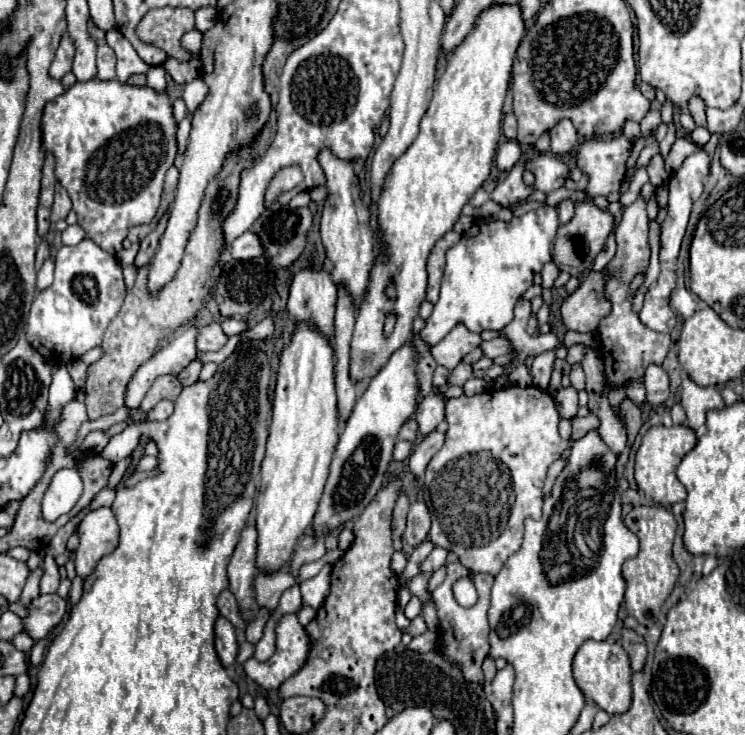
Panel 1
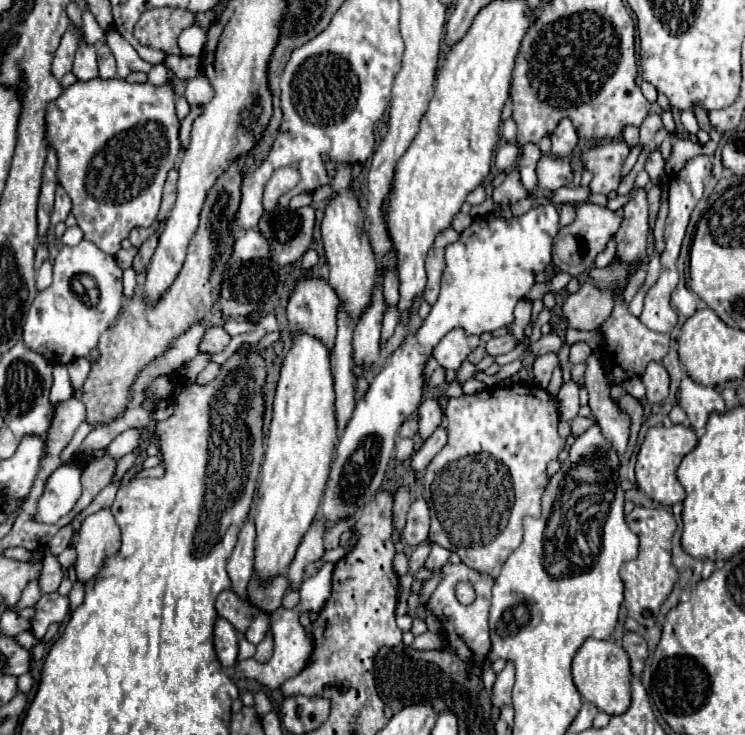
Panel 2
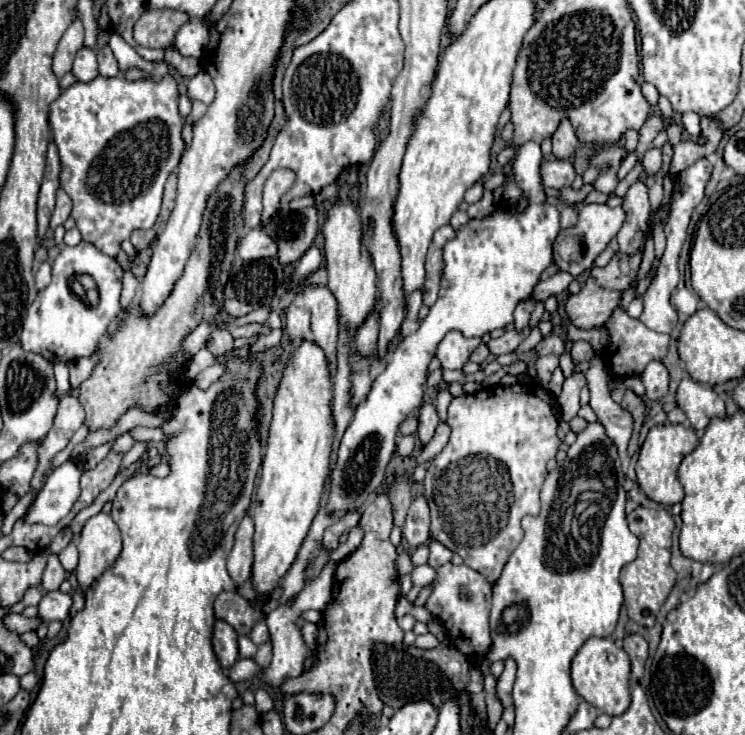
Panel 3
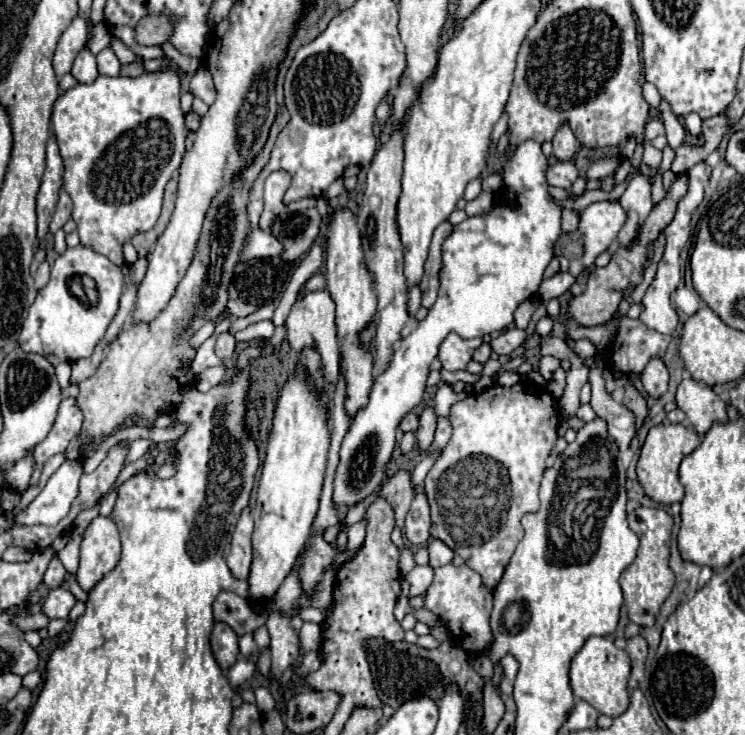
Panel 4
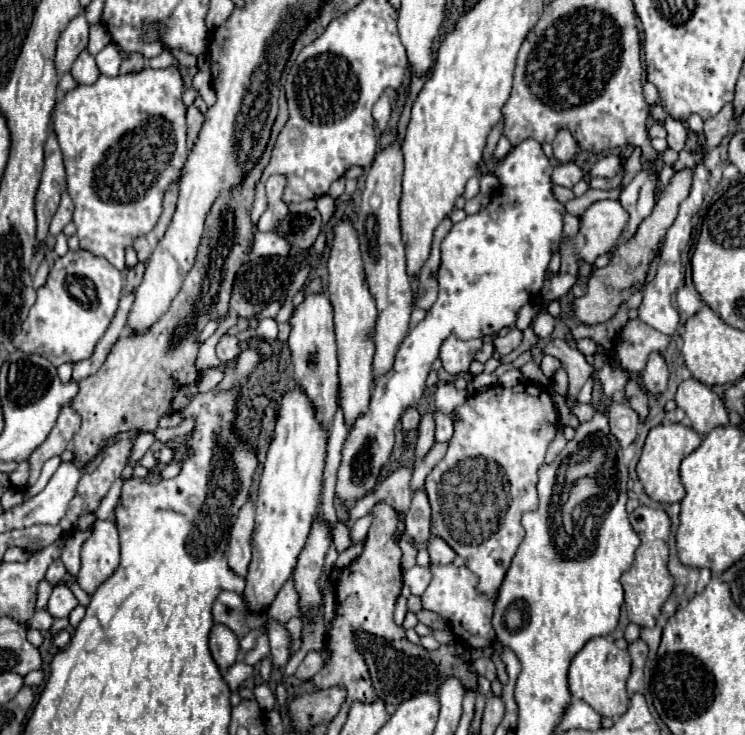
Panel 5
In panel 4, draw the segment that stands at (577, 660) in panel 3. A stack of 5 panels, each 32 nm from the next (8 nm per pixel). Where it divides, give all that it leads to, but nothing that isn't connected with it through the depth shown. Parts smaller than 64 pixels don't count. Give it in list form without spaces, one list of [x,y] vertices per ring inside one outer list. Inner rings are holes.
[[[600,636],[586,640],[586,644],[574,656],[570,668],[570,684],[576,698],[586,700],[600,714],[606,716],[620,716],[622,712],[626,712],[630,704],[628,676],[630,676],[630,656],[624,650],[616,648],[612,640]]]

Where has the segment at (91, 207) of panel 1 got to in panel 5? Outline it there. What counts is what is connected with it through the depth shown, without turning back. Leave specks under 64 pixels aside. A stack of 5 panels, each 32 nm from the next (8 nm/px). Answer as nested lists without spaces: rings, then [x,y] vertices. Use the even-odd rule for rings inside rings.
[[[170,66],[170,68],[164,68],[164,70],[152,70],[152,68],[144,68],[140,74],[120,74],[120,76],[100,76],[94,84],[90,86],[84,86],[84,84],[78,84],[74,90],[66,92],[66,96],[56,102],[54,106],[54,132],[58,136],[58,144],[60,144],[60,150],[62,150],[62,156],[64,156],[64,166],[66,166],[66,190],[74,202],[74,224],[76,224],[76,234],[80,238],[80,248],[88,248],[90,252],[96,252],[96,256],[104,256],[112,266],[124,270],[126,264],[124,264],[124,248],[126,246],[132,246],[132,240],[136,236],[142,236],[142,234],[148,234],[160,214],[162,214],[162,198],[164,198],[164,192],[168,188],[168,184],[172,180],[180,180],[180,168],[184,166],[184,160],[188,156],[188,146],[186,146],[186,108],[182,104],[182,92],[184,92],[184,86],[182,86],[182,76],[178,72],[176,66]]]

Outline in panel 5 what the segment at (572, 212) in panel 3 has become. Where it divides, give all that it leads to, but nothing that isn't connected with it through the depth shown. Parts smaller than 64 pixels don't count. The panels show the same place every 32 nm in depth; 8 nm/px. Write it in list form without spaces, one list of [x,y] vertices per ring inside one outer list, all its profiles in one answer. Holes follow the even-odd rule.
[[[564,212],[564,236],[572,238],[578,232],[578,226],[580,226],[580,218],[570,212]]]

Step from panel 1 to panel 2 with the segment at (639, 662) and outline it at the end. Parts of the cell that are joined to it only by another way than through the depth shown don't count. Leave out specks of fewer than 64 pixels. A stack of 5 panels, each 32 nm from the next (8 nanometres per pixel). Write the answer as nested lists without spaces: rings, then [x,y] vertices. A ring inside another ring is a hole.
[[[624,632],[622,638],[622,646],[630,656],[632,662],[632,674],[640,676],[644,670],[644,660],[648,656],[648,648],[646,648],[646,640],[642,636],[638,636],[636,632]]]

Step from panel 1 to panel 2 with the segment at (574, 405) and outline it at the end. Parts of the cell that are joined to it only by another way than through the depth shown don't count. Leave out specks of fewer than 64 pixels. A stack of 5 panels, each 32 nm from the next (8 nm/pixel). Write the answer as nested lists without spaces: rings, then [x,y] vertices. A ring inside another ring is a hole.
[[[574,382],[564,384],[558,392],[558,412],[560,418],[564,420],[572,420],[578,414],[578,386]]]

